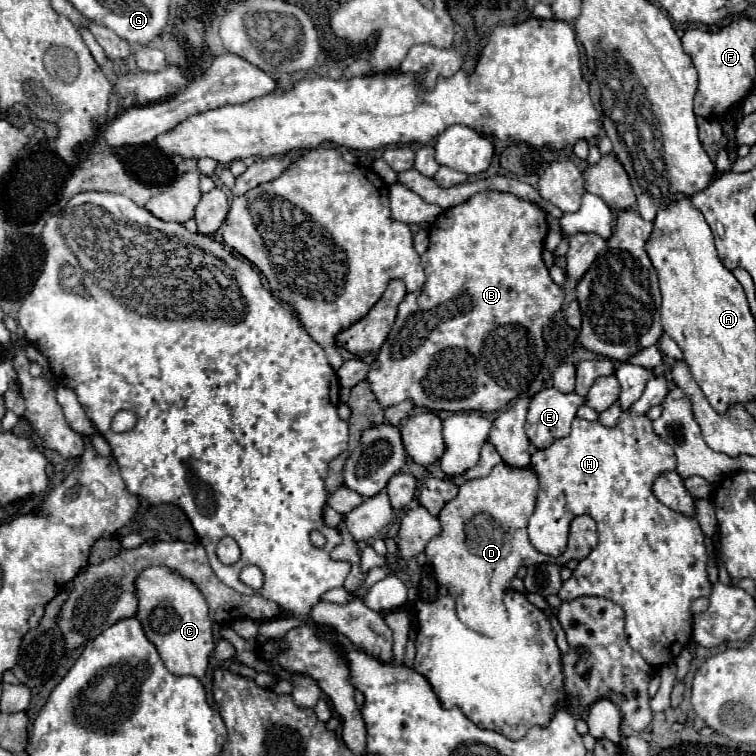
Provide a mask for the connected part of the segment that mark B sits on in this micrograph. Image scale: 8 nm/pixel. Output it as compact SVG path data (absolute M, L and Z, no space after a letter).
M477 192L467 202L439 214L429 228L429 248L421 256L427 280L419 292L407 294L399 304L393 330L367 376L383 408L413 398L425 408L497 412L527 392L545 356L543 326L563 304L563 290L549 278L541 258L547 232L545 214L509 192Z

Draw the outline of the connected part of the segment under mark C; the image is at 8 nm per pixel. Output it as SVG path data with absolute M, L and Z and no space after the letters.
M159 566L143 570L143 574L139 574L135 580L135 586L139 596L137 618L143 622L147 638L155 642L167 670L171 670L175 676L205 676L215 644L207 604L197 586L193 582L187 582L187 578L179 578L179 574L171 574L171 570L163 570Z

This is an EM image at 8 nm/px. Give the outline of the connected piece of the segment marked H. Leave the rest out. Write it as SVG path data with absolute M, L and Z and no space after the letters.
M651 378L643 396L625 412L621 412L619 422L613 428L601 422L589 422L585 418L575 418L571 434L557 438L551 446L539 448L531 454L531 468L539 478L539 494L533 514L529 516L529 540L535 550L559 556L567 546L567 532L573 518L589 514L597 522L599 544L591 550L587 558L579 562L573 570L571 584L563 584L559 590L561 600L575 600L581 596L601 596L613 600L625 610L625 632L629 646L639 652L653 668L671 664L673 658L691 640L691 604L701 596L711 594L711 584L707 582L705 570L705 536L697 522L691 522L679 512L669 510L653 494L653 482L663 474L677 468L675 450L663 442L653 432L653 422L647 412L657 406L667 396L665 378Z

